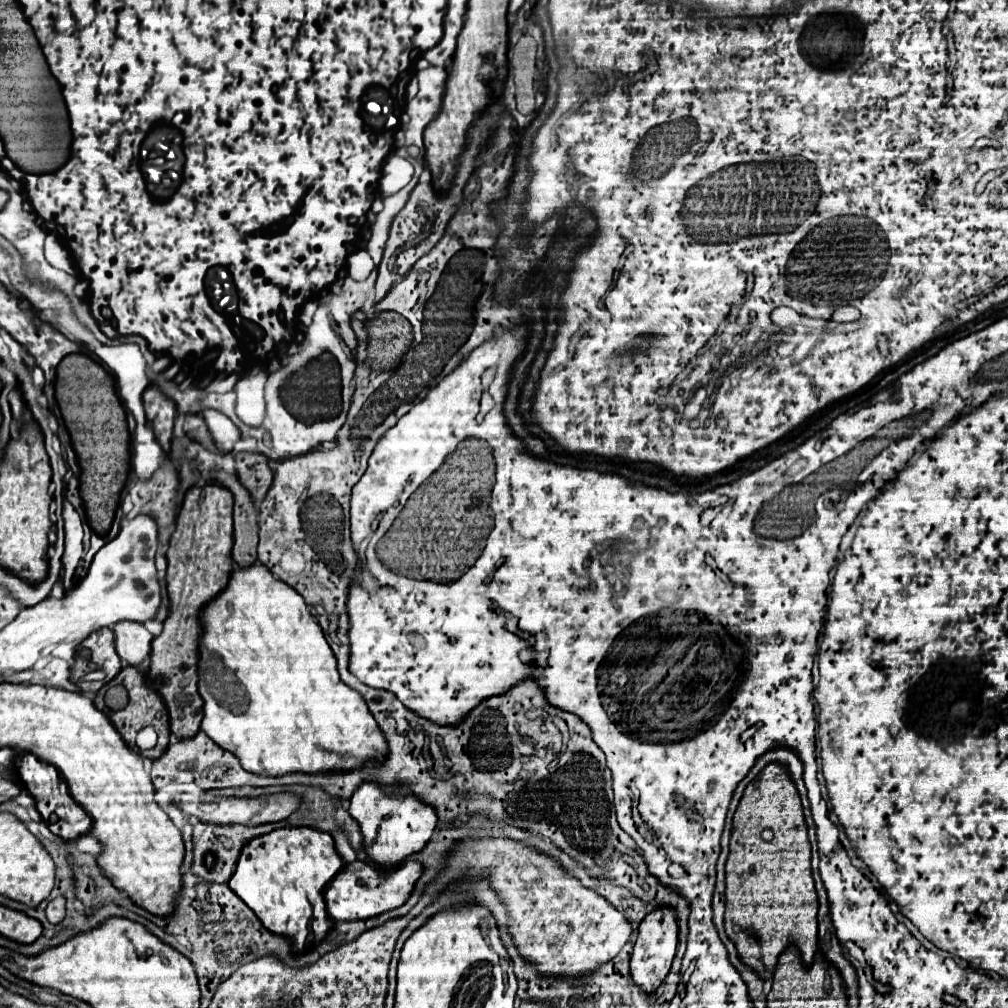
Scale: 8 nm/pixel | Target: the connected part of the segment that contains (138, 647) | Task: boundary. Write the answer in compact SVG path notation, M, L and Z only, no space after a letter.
M117 621L113 625L115 649L125 665L141 665L151 651L153 635L137 621Z

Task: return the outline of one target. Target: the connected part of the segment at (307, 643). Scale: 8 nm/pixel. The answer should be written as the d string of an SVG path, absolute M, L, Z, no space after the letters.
M259 561L255 565L249 565L247 569L239 569L239 565L233 565L231 581L227 583L227 589L223 589L223 593L219 593L219 597L215 597L215 601L211 601L211 605L207 605L207 609L203 609L203 633L199 637L197 673L199 673L199 695L203 697L201 729L219 747L235 753L239 757L243 769L247 769L251 773L285 775L291 771L317 773L317 771L331 771L331 769L353 769L353 767L359 767L367 759L373 759L373 757L383 759L383 755L387 753L385 737L383 737L381 729L377 727L375 719L371 717L367 703L363 701L363 697L359 693L355 693L351 687L347 687L339 679L335 655L331 653L331 647L327 645L323 631L319 629L319 623L309 615L309 609L307 609L303 597L299 597L299 593L295 593L295 589L291 589L283 581L275 579L273 573L267 573L267 569L263 569L263 565L259 565Z

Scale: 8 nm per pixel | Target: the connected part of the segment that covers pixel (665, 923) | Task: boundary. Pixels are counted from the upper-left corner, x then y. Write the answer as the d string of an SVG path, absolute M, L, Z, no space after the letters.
M659 905L639 925L639 937L635 941L635 949L631 953L631 975L633 981L641 987L645 993L657 991L659 983L665 979L665 975L671 969L671 961L675 957L675 947L677 947L677 933L679 933L679 923L675 921L675 913L671 913L669 905Z

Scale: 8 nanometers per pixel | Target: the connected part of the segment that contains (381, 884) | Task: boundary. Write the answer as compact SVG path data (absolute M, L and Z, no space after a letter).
M353 861L347 863L327 885L325 903L327 913L333 921L353 921L353 919L369 919L389 909L403 905L421 875L421 863L405 861L395 869L379 869L375 863L369 861Z

